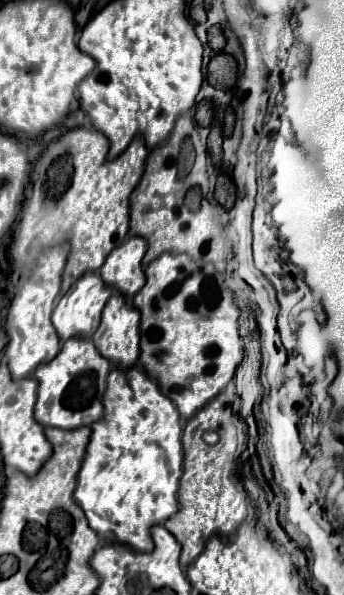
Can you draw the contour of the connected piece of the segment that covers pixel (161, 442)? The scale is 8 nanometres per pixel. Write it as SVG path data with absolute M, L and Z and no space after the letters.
M135 365L135 367L115 367L111 373L109 373L109 379L107 379L107 391L103 395L103 407L105 407L105 413L103 413L103 419L95 421L91 425L93 433L91 433L91 441L87 445L87 453L85 453L85 459L83 459L83 465L81 465L81 471L79 471L79 477L77 477L77 489L75 489L75 501L79 503L79 507L85 511L87 515L87 521L89 521L89 527L95 529L105 541L109 543L125 543L129 545L131 549L135 551L151 551L153 549L153 541L151 541L151 527L157 525L157 523L163 523L167 521L175 511L177 511L177 487L179 487L179 479L183 475L181 467L183 467L183 445L181 445L181 431L183 431L183 425L181 425L181 417L179 417L179 411L177 407L173 407L171 399L167 399L167 395L163 395L163 391L159 391L159 383L155 383L155 379L151 379L147 375L147 371L143 371L141 365Z

